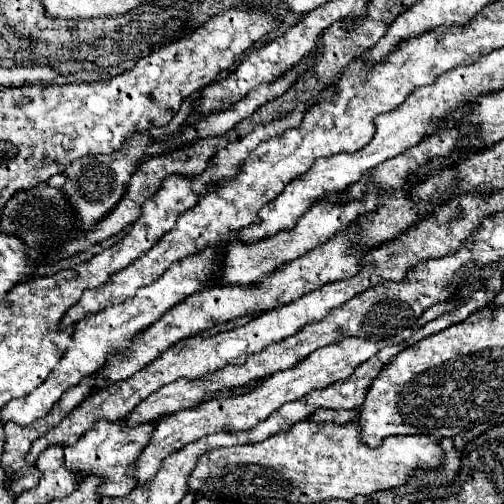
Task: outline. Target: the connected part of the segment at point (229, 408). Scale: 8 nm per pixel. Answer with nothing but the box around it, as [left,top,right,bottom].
[137,338,387,484]

